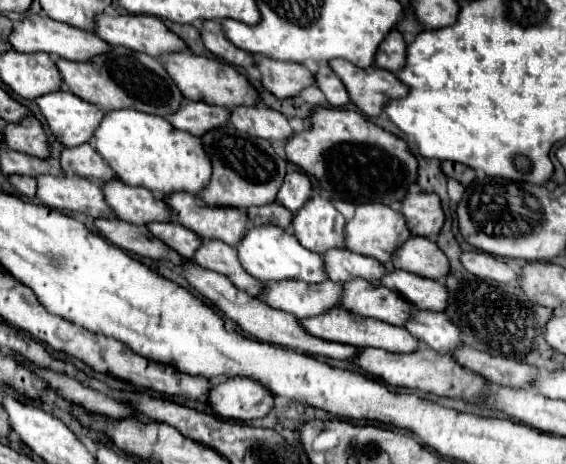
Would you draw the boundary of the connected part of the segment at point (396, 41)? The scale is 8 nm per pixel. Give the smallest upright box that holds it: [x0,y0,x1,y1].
[374,30,406,72]

